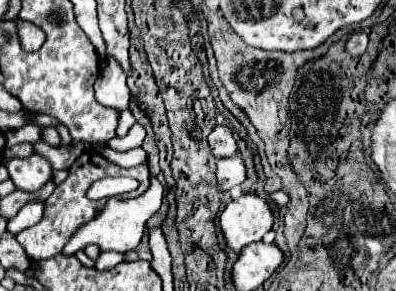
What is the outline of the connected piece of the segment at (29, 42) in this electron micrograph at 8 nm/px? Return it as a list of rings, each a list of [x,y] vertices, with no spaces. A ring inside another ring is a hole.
[[[23,23],[23,49],[37,51],[45,41],[45,33],[33,23]]]

